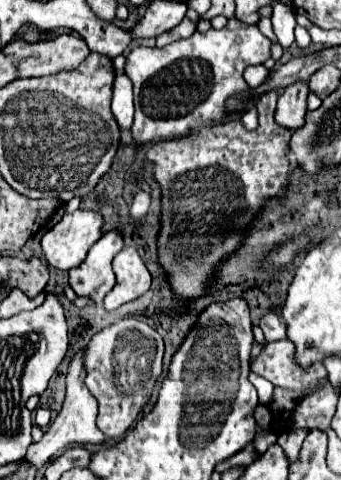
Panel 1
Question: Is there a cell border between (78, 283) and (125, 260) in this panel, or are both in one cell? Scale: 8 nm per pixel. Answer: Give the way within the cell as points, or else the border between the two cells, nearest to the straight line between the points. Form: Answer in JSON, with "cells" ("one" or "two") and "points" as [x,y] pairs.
{"cells":"two","points":[[103,304],[104,297],[116,284],[116,274],[113,268],[114,257],[125,246]]}

